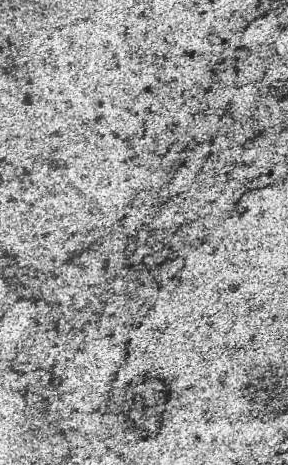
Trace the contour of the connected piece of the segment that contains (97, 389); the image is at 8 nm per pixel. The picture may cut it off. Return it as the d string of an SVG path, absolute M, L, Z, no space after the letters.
M89 337L81 343L77 353L67 363L61 383L59 383L59 395L65 401L65 405L79 413L91 413L97 411L99 405L106 401L110 381L127 356L126 343L113 343L107 337Z

